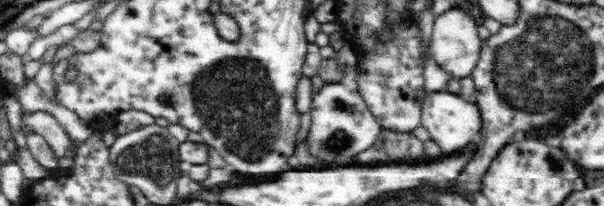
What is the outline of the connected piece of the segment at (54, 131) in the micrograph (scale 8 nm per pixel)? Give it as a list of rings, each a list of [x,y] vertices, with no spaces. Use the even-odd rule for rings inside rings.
[[[45,111],[20,114],[22,124],[40,136],[45,138],[53,153],[57,155],[57,160],[61,157],[75,156],[76,149],[72,148],[71,141],[67,137],[64,128],[58,123],[58,120]]]

